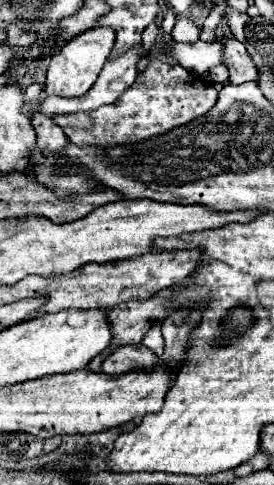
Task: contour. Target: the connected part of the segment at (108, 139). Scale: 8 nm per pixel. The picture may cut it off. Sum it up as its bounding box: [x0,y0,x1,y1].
[53,60,217,144]

